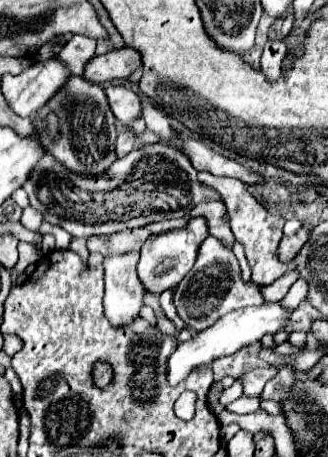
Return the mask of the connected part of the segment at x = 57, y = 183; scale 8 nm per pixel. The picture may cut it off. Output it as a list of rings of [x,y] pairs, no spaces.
[[[164,142],[132,150],[124,158],[118,158],[108,172],[98,178],[76,176],[60,166],[50,154],[46,154],[36,164],[22,188],[30,198],[30,206],[36,208],[46,222],[64,228],[76,238],[90,238],[98,234],[110,236],[126,228],[146,226],[156,220],[180,218],[188,210],[188,198],[218,196],[214,188],[198,182],[196,168],[192,162],[188,162],[188,156]]]

